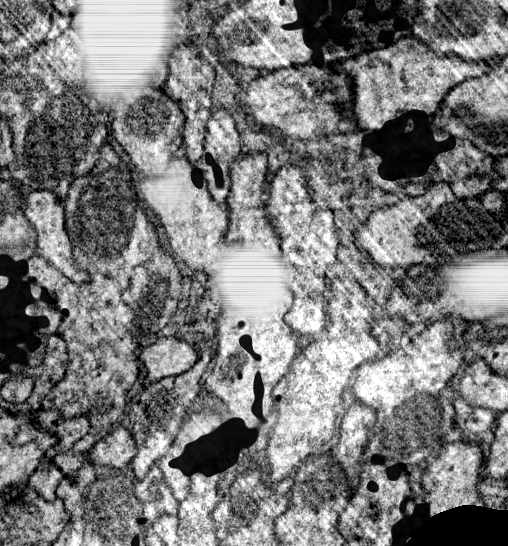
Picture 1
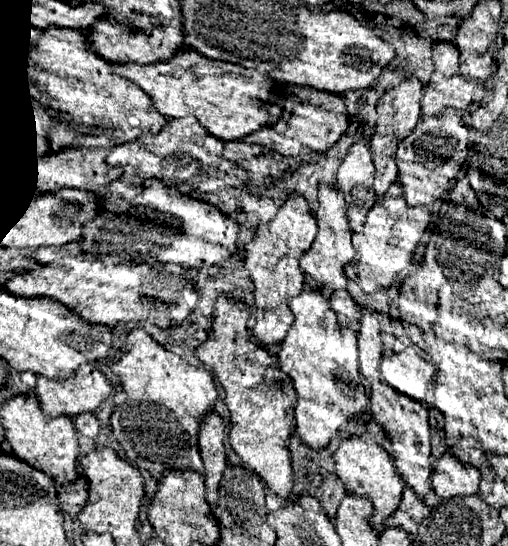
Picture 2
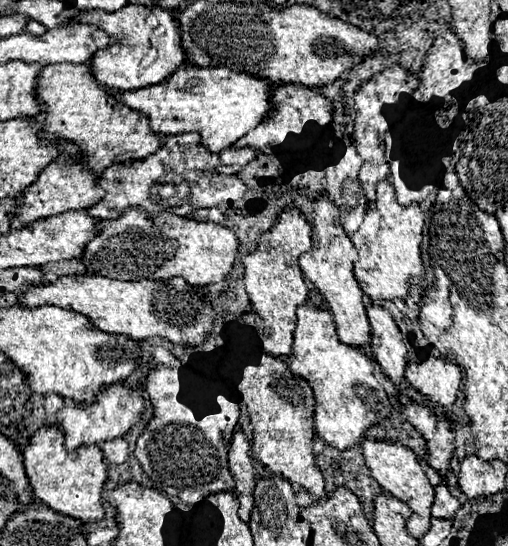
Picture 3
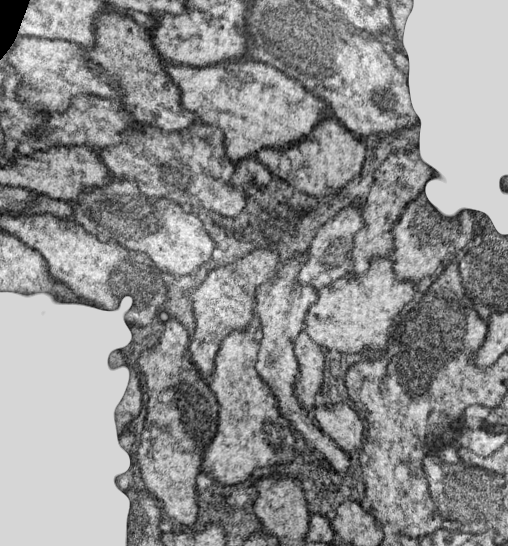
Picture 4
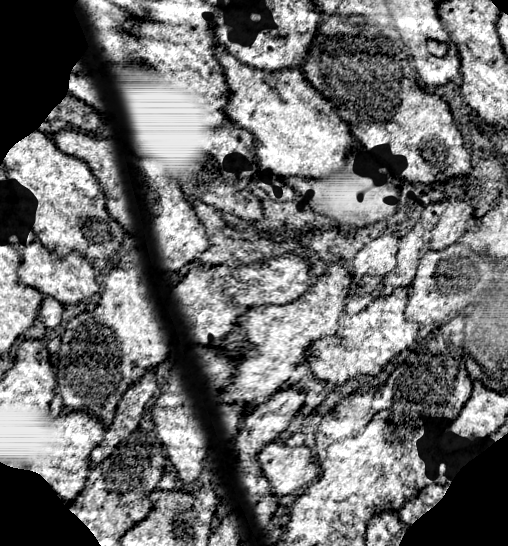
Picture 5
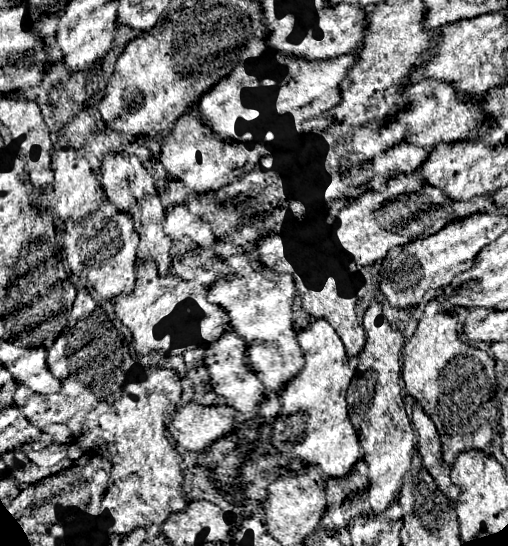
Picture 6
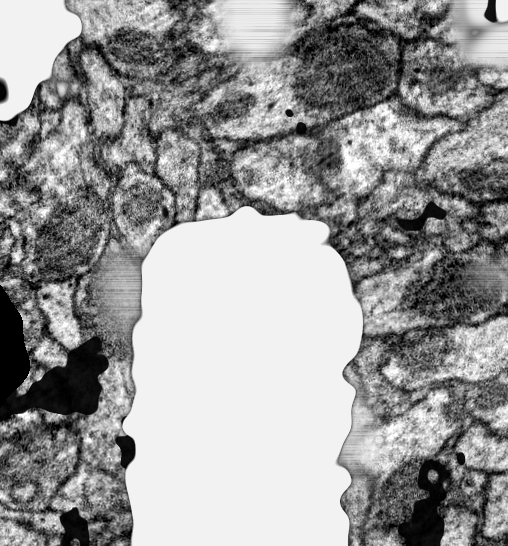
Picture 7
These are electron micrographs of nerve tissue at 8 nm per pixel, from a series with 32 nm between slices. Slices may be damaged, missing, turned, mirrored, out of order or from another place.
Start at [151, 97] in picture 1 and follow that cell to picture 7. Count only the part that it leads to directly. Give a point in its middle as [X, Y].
[142, 208]

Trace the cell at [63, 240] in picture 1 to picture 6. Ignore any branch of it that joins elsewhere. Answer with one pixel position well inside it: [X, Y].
[29, 363]

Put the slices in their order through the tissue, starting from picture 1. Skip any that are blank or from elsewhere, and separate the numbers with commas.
1, 7, 2, 5, 3, 6, 4

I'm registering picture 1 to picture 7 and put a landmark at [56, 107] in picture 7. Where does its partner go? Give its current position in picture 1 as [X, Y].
[67, 16]

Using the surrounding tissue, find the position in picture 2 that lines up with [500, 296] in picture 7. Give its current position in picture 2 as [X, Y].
[89, 244]

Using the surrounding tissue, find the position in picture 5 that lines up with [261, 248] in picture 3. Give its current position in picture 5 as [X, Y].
[218, 275]

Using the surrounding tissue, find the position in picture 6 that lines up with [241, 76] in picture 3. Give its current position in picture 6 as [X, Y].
[228, 83]

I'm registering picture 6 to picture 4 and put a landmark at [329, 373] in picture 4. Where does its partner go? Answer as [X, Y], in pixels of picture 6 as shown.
[198, 375]

